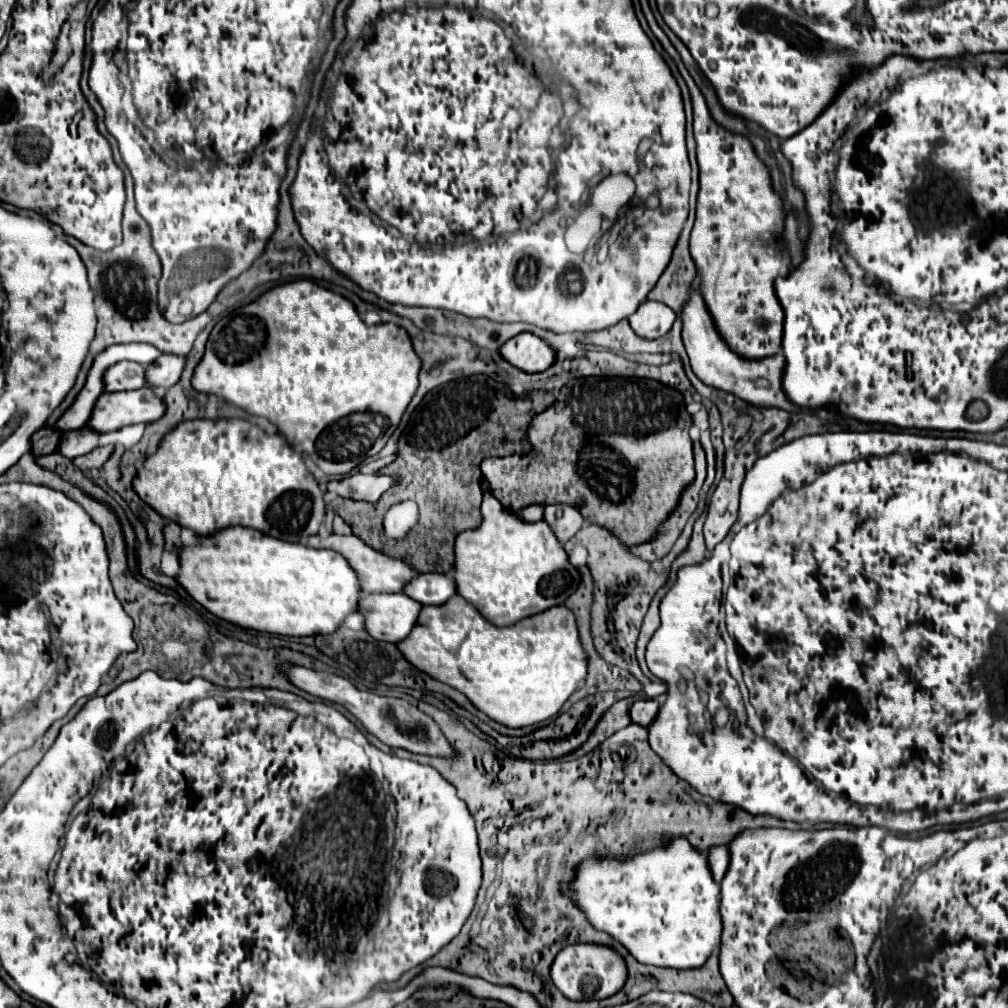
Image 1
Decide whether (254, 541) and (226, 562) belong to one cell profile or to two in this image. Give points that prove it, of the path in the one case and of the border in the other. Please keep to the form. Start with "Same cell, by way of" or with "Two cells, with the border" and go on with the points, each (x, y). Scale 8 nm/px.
Same cell, by way of (240, 553)

